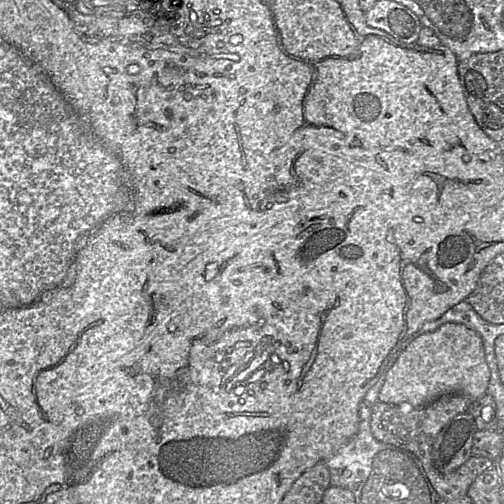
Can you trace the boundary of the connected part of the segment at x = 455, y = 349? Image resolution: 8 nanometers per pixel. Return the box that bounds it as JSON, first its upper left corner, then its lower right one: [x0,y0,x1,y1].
[378,322,490,407]

